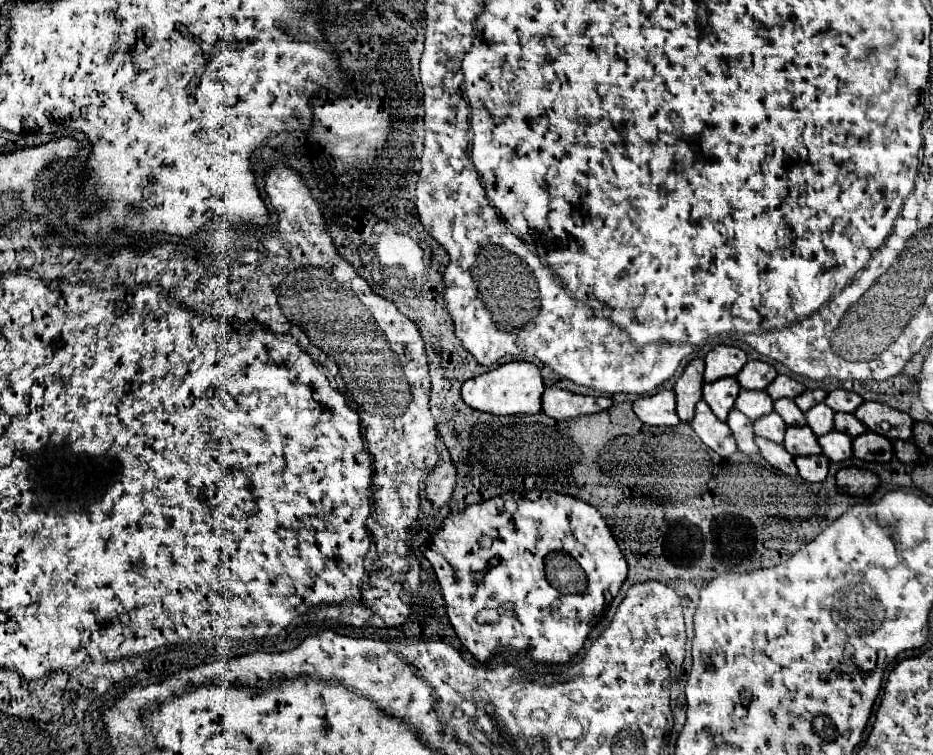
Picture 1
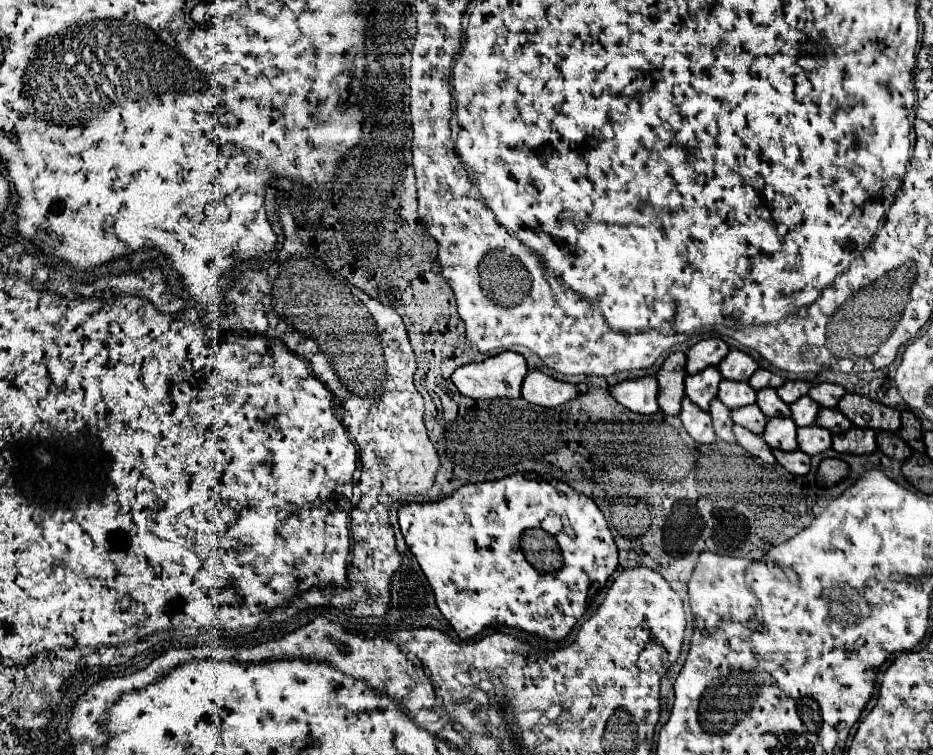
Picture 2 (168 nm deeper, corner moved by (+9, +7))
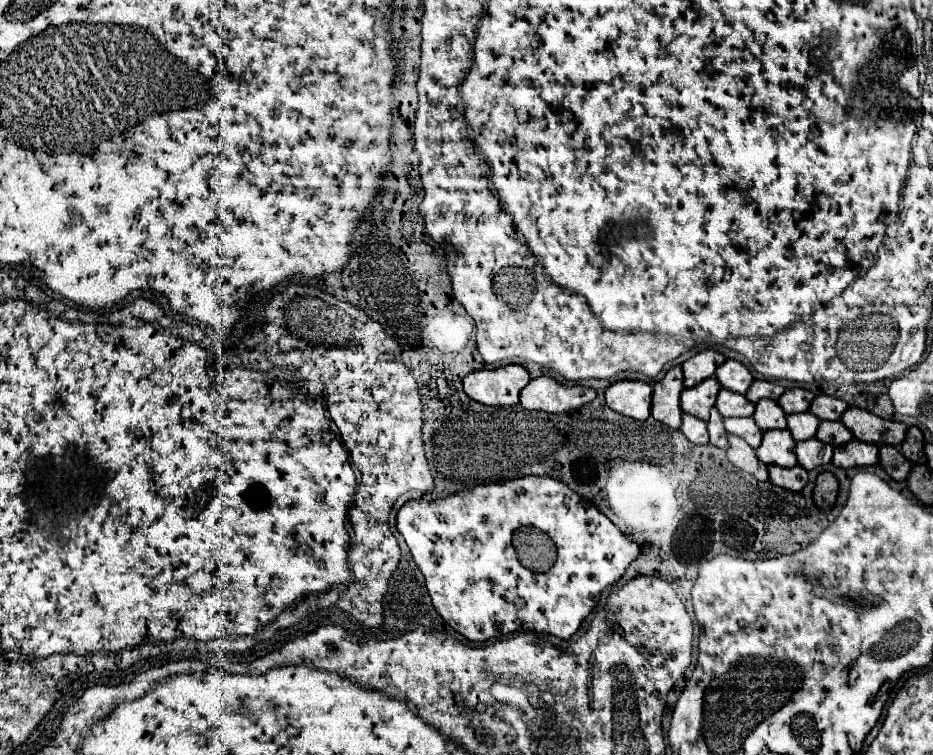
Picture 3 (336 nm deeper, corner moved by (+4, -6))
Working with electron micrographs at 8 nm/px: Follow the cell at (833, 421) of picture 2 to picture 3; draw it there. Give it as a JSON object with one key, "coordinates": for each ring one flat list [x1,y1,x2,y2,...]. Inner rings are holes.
{"coordinates":[[820,421,818,433,816,433,816,439,828,445,834,445,834,447,852,441,852,437,854,435,840,421]]}

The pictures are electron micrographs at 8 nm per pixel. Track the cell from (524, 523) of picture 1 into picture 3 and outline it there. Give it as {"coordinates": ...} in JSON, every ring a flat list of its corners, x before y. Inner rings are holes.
{"coordinates":[[526,475,526,477,520,477,520,479,514,479,514,481,508,481,508,483,492,483,492,485,486,485,486,487,474,487,472,491,460,491,458,495,450,495,446,499,436,499,436,501,408,501,400,511,398,511,398,517,396,517,396,527,400,531,400,535,404,537,416,565,420,567,420,571,424,573,424,579,426,579,426,587,428,587,428,593,432,597,432,603,436,607,436,611,440,613,440,617,454,629,458,631,460,635,464,635,468,641,488,641,488,639,494,639,498,635,508,635,508,633,514,633,514,631,538,631,538,633,548,633,548,635,554,635,558,639,570,639,582,625,584,617,594,609,594,599,597,599,602,593,602,589,606,589,608,585,614,585,618,583,618,579,624,575,626,567,630,565,632,559,638,557,640,549,636,543,632,543,626,535,620,533,620,529,616,525,610,523,610,519,600,513,598,509,594,509,592,503,584,501,578,493,570,491,568,485,552,479,552,477,534,477,534,475],[516,527,538,527,540,531,544,533,552,533,552,541,558,545,558,559,554,563,554,567,546,573,532,573,530,569,522,567,516,559,516,553,514,553,514,547,512,547,512,535,516,531],[516,597,522,597,526,601,524,609,516,609,514,607,514,599]]}

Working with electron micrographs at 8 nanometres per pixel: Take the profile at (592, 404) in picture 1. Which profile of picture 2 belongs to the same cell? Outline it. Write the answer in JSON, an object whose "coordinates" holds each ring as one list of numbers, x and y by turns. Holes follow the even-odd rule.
{"coordinates":[[539,370,529,372,521,386,521,396,527,402,533,402,533,404,545,406,545,408,555,408,555,406,569,402,585,392,587,392,585,384,561,382,561,380,555,380,547,374,539,372]]}

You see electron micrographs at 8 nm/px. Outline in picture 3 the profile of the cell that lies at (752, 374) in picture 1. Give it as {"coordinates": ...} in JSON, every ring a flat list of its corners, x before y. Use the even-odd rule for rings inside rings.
{"coordinates":[[728,359,726,363,722,363,720,369,716,369,716,379,724,389,730,389,742,395,748,391,748,387,754,381,750,371,740,361,734,361,734,359]]}

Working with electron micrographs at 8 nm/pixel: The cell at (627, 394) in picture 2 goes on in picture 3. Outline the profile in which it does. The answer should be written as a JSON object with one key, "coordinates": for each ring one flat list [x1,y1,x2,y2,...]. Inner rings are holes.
{"coordinates":[[618,381,606,389,606,405,620,415,646,421,652,411,652,387,640,381]]}

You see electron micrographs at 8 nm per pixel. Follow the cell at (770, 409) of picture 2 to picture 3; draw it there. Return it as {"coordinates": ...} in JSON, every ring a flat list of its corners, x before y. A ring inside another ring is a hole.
{"coordinates":[[760,399,756,403,756,411,754,411,754,419,758,423,758,427,762,431,770,431,770,429,786,429,786,413,784,409,772,401,772,399]]}

